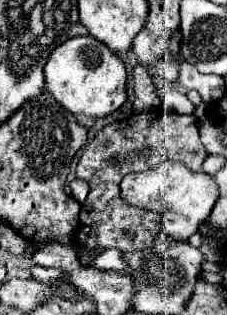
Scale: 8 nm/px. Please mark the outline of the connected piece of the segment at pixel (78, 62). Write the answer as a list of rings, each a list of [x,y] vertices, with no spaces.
[[[91,34],[69,38],[51,52],[45,64],[45,90],[71,114],[105,118],[127,100],[125,82],[127,74],[121,58]]]

